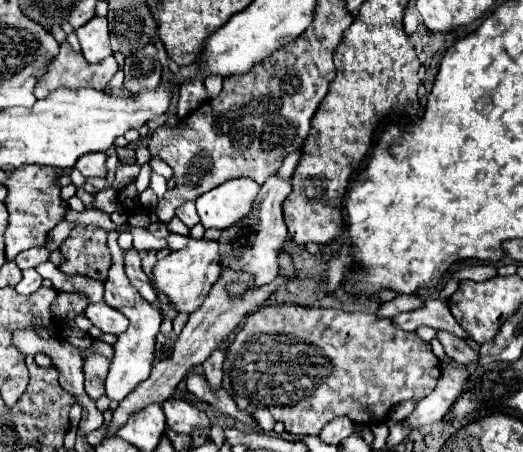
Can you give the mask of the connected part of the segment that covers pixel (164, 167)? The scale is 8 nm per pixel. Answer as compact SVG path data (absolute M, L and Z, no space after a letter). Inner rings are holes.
M152 156L152 158L150 158L150 166L152 166L158 174L162 174L164 178L172 178L172 168L170 168L160 156Z

